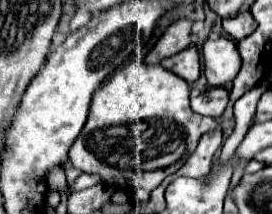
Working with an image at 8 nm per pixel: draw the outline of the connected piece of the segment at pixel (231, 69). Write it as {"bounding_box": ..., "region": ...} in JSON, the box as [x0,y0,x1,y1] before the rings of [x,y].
{"bounding_box":[202,36,240,86],"region":[[[224,36],[208,38],[202,46],[204,74],[210,86],[224,86],[232,82],[240,70],[240,54],[236,42]]]}

